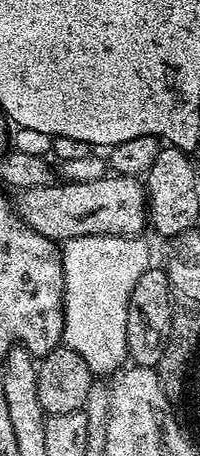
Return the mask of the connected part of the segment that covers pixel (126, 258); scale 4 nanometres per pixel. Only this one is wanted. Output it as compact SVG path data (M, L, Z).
M88 235L64 240L61 247L65 286L63 343L87 361L94 376L112 376L126 362L127 305L131 301L131 289L135 289L139 277L151 265L149 247L143 240L131 235Z

